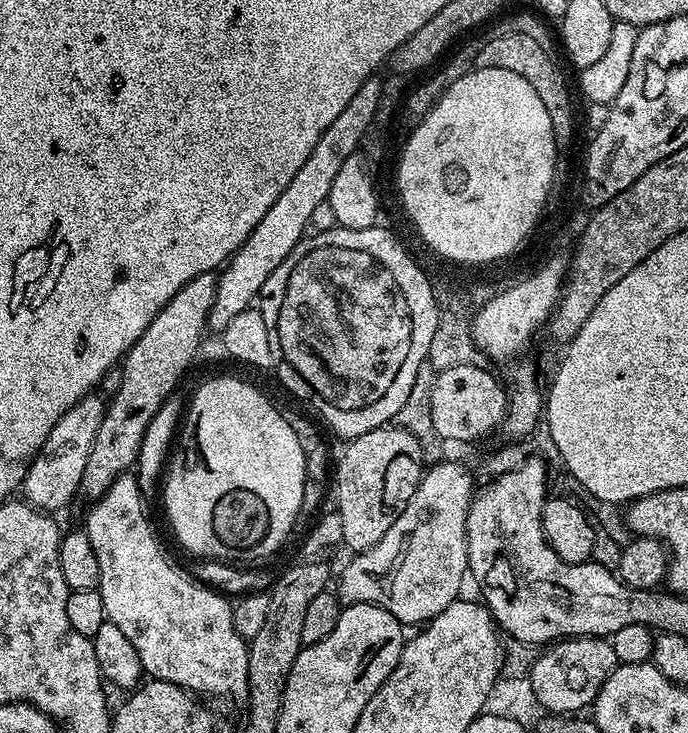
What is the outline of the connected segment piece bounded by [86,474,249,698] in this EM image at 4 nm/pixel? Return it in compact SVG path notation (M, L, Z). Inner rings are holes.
M125 474L118 476L114 483L106 490L106 494L102 494L99 500L91 505L92 509L88 512L88 525L86 531L90 538L90 546L94 546L94 555L98 557L98 574L100 575L100 586L98 591L102 594L102 606L108 615L107 621L114 623L122 630L123 634L129 638L130 643L138 652L138 658L141 659L143 671L147 673L151 679L165 680L171 684L176 684L180 688L185 688L187 692L199 694L201 697L208 696L240 696L247 697L248 694L248 645L249 641L242 639L238 634L238 630L234 626L234 618L232 617L232 604L227 595L216 592L212 588L208 588L205 584L197 582L187 571L184 572L180 568L175 568L168 561L166 553L160 549L160 540L156 537L156 532L152 529L152 524L148 521L148 512L144 509L146 498L139 489L139 482L135 475Z

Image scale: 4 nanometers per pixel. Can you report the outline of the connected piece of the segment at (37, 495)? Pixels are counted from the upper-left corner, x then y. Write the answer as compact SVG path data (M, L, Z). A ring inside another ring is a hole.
M89 394L80 399L50 430L46 442L42 442L40 453L32 460L28 473L24 476L22 496L27 503L41 512L55 513L55 508L77 499L82 482L82 473L86 470L86 461L90 458L90 449L94 446L94 434L102 426L106 400L103 395Z

